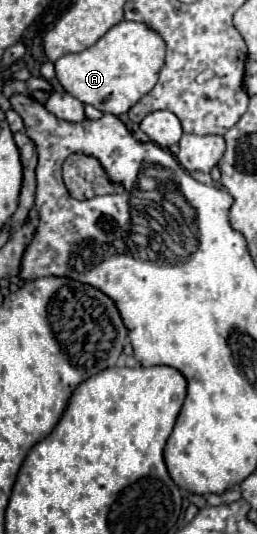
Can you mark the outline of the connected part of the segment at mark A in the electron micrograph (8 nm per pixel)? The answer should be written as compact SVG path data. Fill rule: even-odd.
M120 21L92 47L80 53L60 57L56 65L56 79L76 99L94 105L96 109L120 115L126 113L142 95L146 95L158 81L158 71L164 63L166 45L156 31L144 23Z

